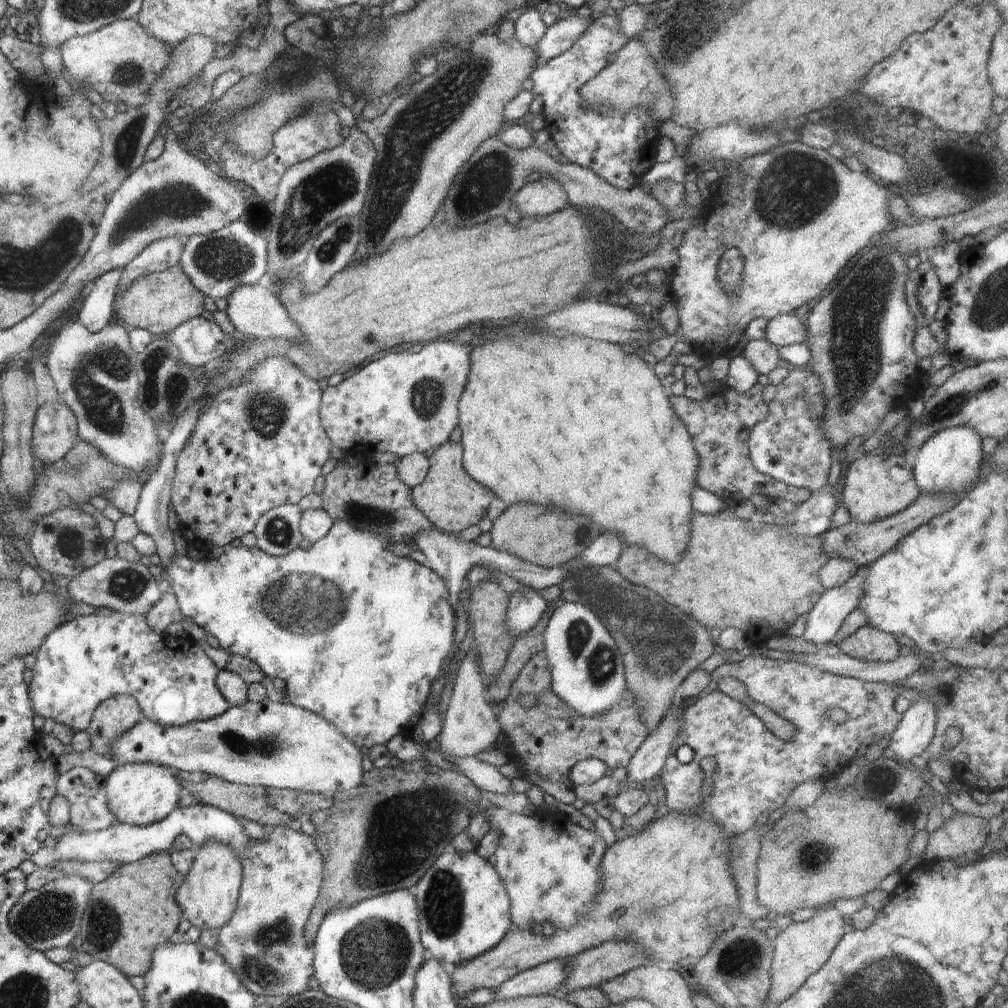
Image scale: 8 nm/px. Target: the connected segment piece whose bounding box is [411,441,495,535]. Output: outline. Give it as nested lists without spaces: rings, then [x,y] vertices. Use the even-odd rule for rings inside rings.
[[[448,441],[428,458],[429,471],[426,478],[411,489],[415,507],[434,527],[445,533],[458,535],[465,528],[478,524],[486,517],[495,494],[465,471],[461,443]]]

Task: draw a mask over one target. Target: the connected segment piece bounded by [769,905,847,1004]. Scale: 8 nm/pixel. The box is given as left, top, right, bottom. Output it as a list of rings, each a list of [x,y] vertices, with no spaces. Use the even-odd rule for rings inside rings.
[[[834,906],[818,908],[817,913],[806,921],[792,921],[773,939],[774,952],[771,964],[770,1002],[780,1004],[790,998],[801,986],[818,972],[829,959],[838,941],[846,934],[847,929],[843,915]]]

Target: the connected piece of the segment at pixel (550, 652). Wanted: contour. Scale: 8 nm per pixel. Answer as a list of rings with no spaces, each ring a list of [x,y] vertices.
[[[564,602],[549,616],[544,646],[551,672],[551,690],[579,715],[596,716],[620,703],[627,688],[625,664],[616,639],[588,606]]]

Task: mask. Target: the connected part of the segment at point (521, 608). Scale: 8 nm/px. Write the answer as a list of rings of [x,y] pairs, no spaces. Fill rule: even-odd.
[[[520,587],[509,597],[506,622],[512,638],[528,632],[547,610],[547,601],[532,587]]]

